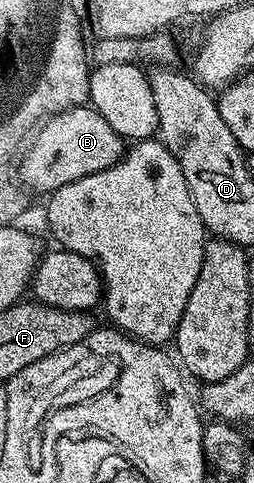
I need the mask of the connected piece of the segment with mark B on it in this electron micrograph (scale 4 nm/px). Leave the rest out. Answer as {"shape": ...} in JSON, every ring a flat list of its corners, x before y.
{"shape":[[92,106,74,107,54,114,39,127,37,134,21,166,19,163,18,174,31,191,34,189,43,194,54,192,70,182,79,181,88,174,110,169,126,152,123,137,112,130,110,123]]}

